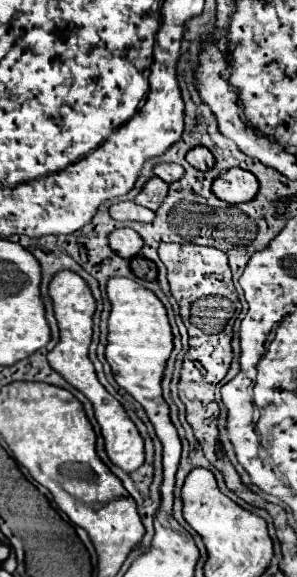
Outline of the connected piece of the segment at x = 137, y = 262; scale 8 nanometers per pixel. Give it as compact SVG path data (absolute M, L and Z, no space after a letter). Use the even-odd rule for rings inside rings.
M134 256L130 260L130 268L142 280L152 280L152 282L158 280L158 268L156 268L156 264L152 260L144 258L144 256Z

